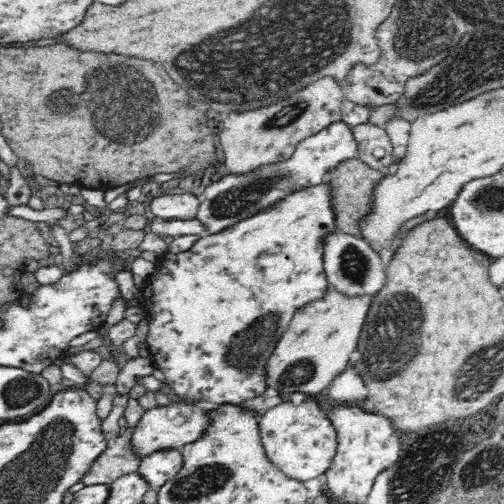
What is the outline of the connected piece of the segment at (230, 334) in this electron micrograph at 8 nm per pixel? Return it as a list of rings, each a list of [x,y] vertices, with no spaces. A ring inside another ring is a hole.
[[[328,180],[304,186],[302,189],[282,196],[278,202],[270,204],[270,207],[259,211],[254,216],[229,226],[224,232],[212,236],[200,236],[199,240],[187,252],[171,254],[167,251],[160,254],[161,257],[156,262],[158,271],[144,280],[146,285],[151,285],[151,288],[153,288],[153,297],[144,298],[140,292],[139,299],[140,304],[142,304],[141,307],[152,316],[152,326],[150,326],[146,340],[150,357],[154,361],[154,365],[165,374],[169,388],[174,390],[180,398],[219,406],[232,403],[238,405],[249,398],[262,395],[266,389],[262,384],[262,368],[267,355],[274,350],[274,346],[276,346],[282,333],[290,327],[292,316],[297,313],[296,310],[300,310],[302,306],[305,307],[310,302],[321,301],[330,288],[324,266],[324,243],[328,235],[340,231],[337,225],[336,193],[337,186],[334,185],[334,182],[328,182]],[[147,299],[151,299],[154,304],[145,305],[144,301]]]

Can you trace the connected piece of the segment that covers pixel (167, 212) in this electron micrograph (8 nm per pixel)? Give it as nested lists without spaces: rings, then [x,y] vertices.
[[[163,194],[155,198],[150,209],[152,214],[163,220],[180,220],[188,222],[197,219],[198,210],[202,206],[202,197],[194,194],[174,194],[173,196]]]

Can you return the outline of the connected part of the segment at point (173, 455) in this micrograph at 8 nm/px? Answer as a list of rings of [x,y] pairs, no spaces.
[[[180,448],[154,450],[143,459],[139,471],[154,489],[161,487],[166,480],[176,476],[176,473],[180,472],[184,466],[184,455]]]

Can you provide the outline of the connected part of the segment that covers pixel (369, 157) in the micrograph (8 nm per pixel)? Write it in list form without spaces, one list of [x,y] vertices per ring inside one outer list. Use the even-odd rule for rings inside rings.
[[[362,123],[351,127],[357,142],[358,157],[376,170],[385,170],[396,162],[392,155],[392,142],[384,127]]]

